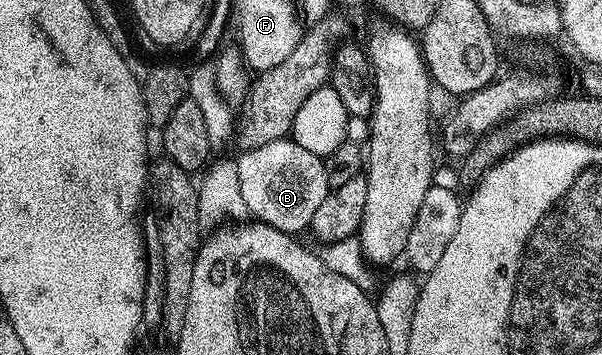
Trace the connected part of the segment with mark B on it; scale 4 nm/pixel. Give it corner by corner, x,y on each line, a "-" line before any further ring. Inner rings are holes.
291,137
276,139
267,145
250,147
240,152
235,162
239,169
239,193
243,193
243,205
246,212
256,222
266,223
269,227
279,229
283,233
296,236
297,231
305,231
309,226
311,217
315,217
315,209
323,205
323,201
329,196
329,178
325,172
325,159
309,150
303,149
303,145
296,143

